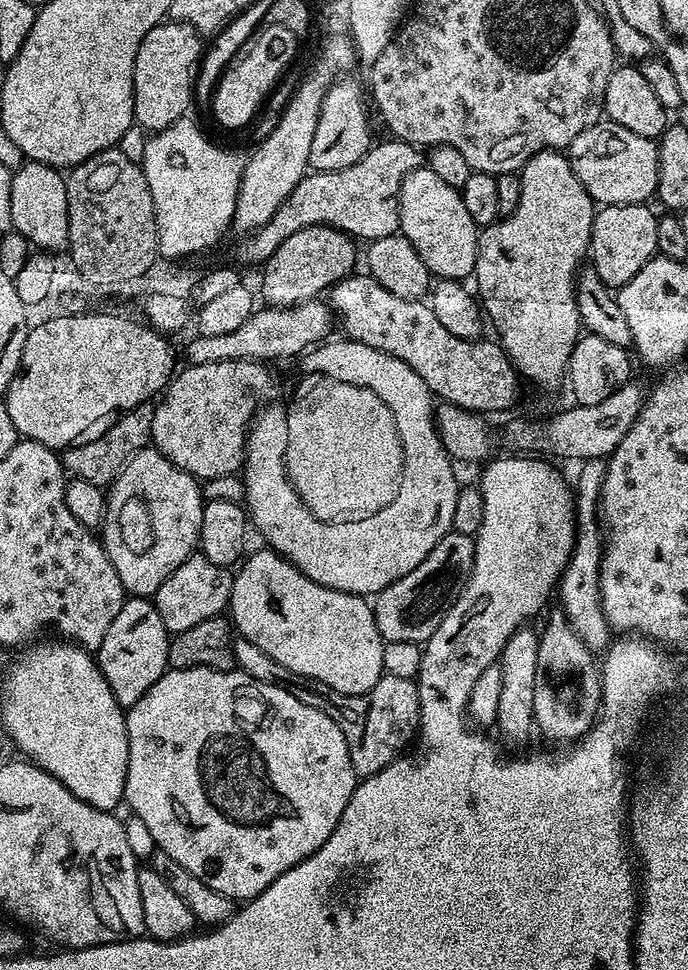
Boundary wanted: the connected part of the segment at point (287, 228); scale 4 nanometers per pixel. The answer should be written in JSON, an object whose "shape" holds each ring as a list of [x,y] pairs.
{"shape":[[[387,139],[381,144],[380,141],[373,143],[368,152],[362,154],[362,158],[358,158],[358,162],[354,162],[354,166],[346,166],[342,170],[330,170],[329,172],[312,170],[304,175],[296,183],[294,190],[290,190],[290,194],[282,202],[282,206],[278,206],[276,213],[260,228],[247,233],[241,239],[244,241],[240,244],[240,252],[244,255],[245,262],[256,264],[256,266],[263,265],[264,261],[270,258],[270,254],[274,254],[274,250],[278,250],[278,246],[282,242],[286,242],[286,238],[290,234],[311,224],[330,224],[333,228],[347,232],[353,238],[359,238],[361,241],[364,239],[364,242],[397,235],[401,231],[400,186],[408,172],[414,171],[415,168],[419,168],[425,163],[426,156],[417,145],[407,144],[405,140]]]}

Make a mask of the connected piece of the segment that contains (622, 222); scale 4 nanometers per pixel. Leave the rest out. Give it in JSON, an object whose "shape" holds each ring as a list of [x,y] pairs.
{"shape":[[[647,203],[605,204],[596,213],[592,223],[592,241],[588,243],[590,267],[598,274],[598,278],[602,278],[602,282],[613,290],[618,290],[623,284],[630,282],[630,278],[634,278],[634,274],[638,274],[638,270],[642,270],[642,266],[646,266],[646,262],[657,255],[658,216],[648,207]]]}

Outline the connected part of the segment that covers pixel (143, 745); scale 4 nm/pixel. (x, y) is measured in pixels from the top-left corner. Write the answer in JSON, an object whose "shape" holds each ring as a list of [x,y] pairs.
{"shape":[[[169,668],[167,672],[162,674],[162,678],[158,678],[158,680],[138,698],[138,702],[134,702],[132,708],[127,709],[124,721],[126,722],[126,730],[128,731],[128,769],[126,770],[124,800],[126,804],[132,807],[132,809],[130,809],[131,815],[142,818],[142,821],[146,822],[146,827],[150,830],[150,834],[153,835],[154,842],[159,851],[170,854],[170,858],[174,858],[174,862],[178,862],[178,866],[190,870],[190,874],[194,874],[194,878],[202,878],[202,882],[206,882],[206,886],[210,886],[210,890],[218,890],[218,894],[226,894],[233,902],[247,902],[253,900],[255,896],[262,894],[262,890],[266,890],[266,886],[270,886],[270,882],[277,880],[283,872],[290,870],[295,864],[302,862],[310,854],[317,852],[322,846],[322,842],[326,842],[326,838],[330,838],[330,834],[334,834],[334,830],[342,818],[342,810],[346,810],[346,802],[350,802],[350,794],[354,794],[354,790],[358,783],[356,771],[350,762],[350,750],[346,746],[346,738],[342,734],[342,730],[334,718],[327,716],[320,708],[306,706],[306,702],[294,698],[294,694],[290,694],[285,688],[281,688],[279,684],[267,684],[239,670],[223,672],[217,668]]]}

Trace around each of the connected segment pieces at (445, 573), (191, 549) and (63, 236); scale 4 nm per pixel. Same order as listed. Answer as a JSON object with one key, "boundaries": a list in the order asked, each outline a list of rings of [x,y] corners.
{"boundaries":[[[[450,530],[437,542],[434,550],[430,550],[414,570],[410,570],[410,574],[402,574],[398,582],[390,582],[390,586],[376,593],[374,611],[381,638],[385,642],[414,642],[419,645],[428,641],[466,586],[474,566],[474,554],[473,537]]],[[[155,446],[146,447],[128,459],[126,466],[116,475],[116,479],[107,489],[104,523],[98,529],[98,536],[110,558],[110,562],[114,562],[114,570],[118,570],[118,578],[122,578],[122,586],[129,597],[155,597],[158,586],[162,586],[162,582],[166,582],[166,578],[170,578],[170,574],[174,574],[174,570],[178,570],[178,566],[182,566],[182,562],[186,562],[186,558],[190,558],[197,551],[200,543],[200,531],[202,530],[202,510],[205,503],[201,481],[197,480],[195,476],[191,476],[186,470],[174,466],[174,462],[170,462]]],[[[28,160],[12,173],[10,186],[11,227],[40,250],[63,249],[68,243],[68,181],[51,164]]]]}

